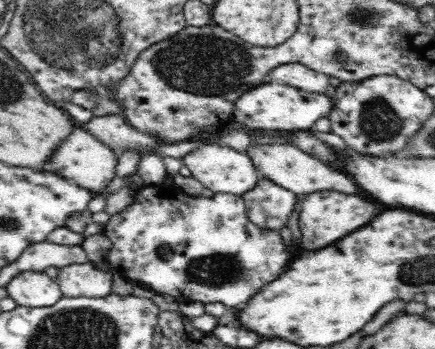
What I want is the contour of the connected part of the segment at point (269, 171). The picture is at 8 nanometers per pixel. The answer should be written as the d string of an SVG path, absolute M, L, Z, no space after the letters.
M271 144L271 145L255 145L255 147L246 151L251 155L253 162L262 174L263 178L267 178L284 189L289 189L292 193L299 195L309 195L315 191L328 191L335 189L341 193L353 193L357 191L357 185L353 185L353 181L339 173L339 169L331 169L330 165L325 165L323 161L315 159L312 154L305 153L295 144Z

